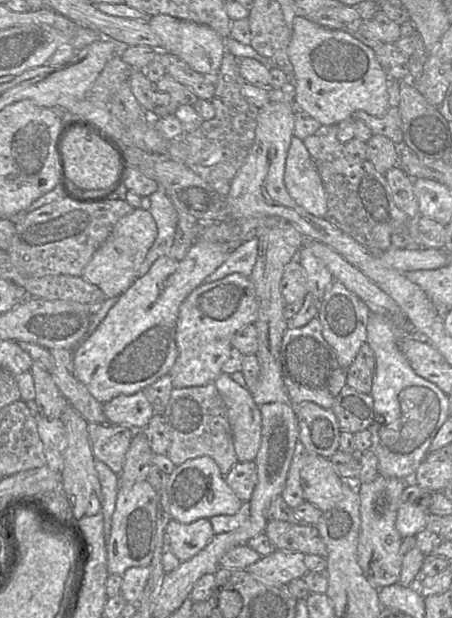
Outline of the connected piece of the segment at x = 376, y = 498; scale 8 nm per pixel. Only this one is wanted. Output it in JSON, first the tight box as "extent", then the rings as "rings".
{"extent":[353,475,408,590],"rings":[[[378,475],[370,483],[360,485],[357,485],[356,481],[353,481],[353,483],[355,483],[360,497],[361,526],[357,546],[357,559],[367,581],[379,590],[385,586],[395,584],[399,580],[402,564],[401,545],[403,538],[395,527],[395,521],[400,497],[408,481]]]}

